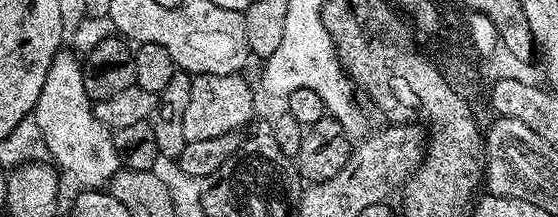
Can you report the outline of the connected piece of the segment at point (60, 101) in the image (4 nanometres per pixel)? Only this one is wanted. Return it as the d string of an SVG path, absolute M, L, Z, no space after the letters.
M60 51L56 54L49 75L45 75L45 87L41 87L33 116L37 127L41 127L50 160L63 173L67 172L79 187L103 187L120 169L121 162L112 130L106 129L97 119L95 106L85 91L80 58L71 53Z

